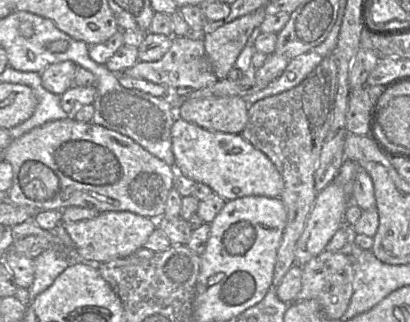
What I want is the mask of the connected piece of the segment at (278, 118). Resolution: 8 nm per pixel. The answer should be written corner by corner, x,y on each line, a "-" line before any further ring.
331,53
323,57
299,85
258,100
248,107
247,124
241,135
272,161
284,181
280,198
287,211
287,223
276,256
272,281
275,288
296,264
295,247
318,194
314,175
333,118
337,87
338,68

